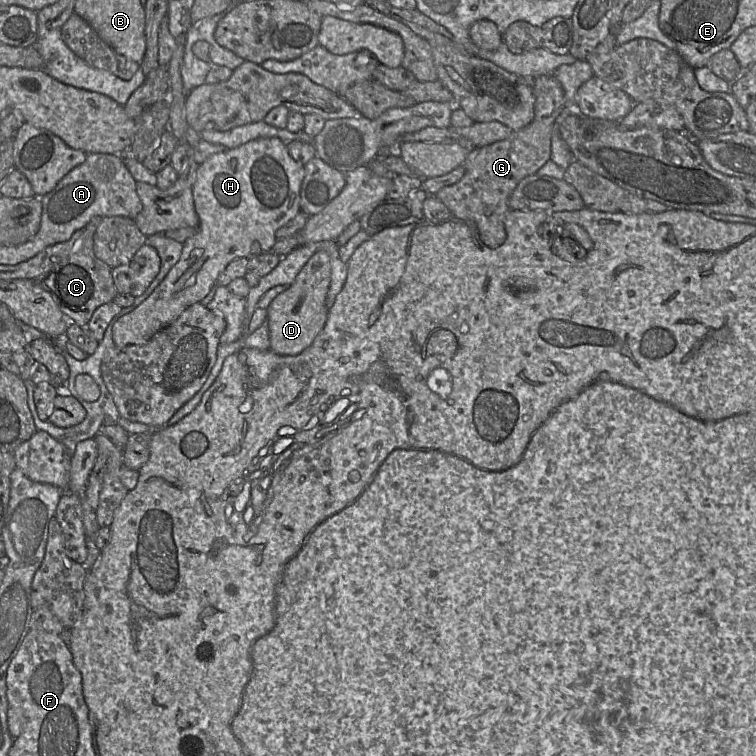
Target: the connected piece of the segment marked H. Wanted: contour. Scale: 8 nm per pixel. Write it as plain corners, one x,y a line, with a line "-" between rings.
276,137
258,138
237,148
226,149
198,166
192,193
199,217
197,232
183,243
178,262
169,270
153,292
129,313
121,316
112,327
116,347
141,345
156,332
171,324
189,306
200,302
213,286
218,286
220,273
234,259
251,258
270,252
277,240
276,231
300,212
300,189
305,166
295,161
287,144

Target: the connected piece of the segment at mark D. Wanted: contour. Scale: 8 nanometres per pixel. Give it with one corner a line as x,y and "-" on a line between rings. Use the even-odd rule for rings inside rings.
325,250
314,253
294,282
267,307
270,350
279,355
297,355
309,347
322,331
328,317
326,297
331,282
331,259

